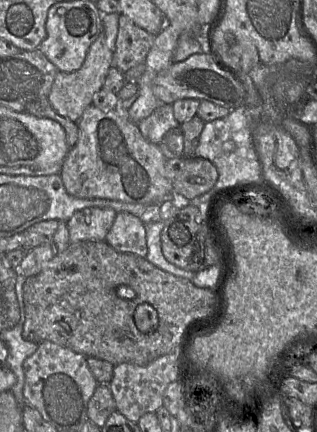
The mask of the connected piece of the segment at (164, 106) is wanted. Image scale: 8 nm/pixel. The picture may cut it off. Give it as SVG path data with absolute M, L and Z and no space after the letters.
M160 103L148 117L135 124L149 142L158 145L169 130L181 125L174 117L172 104L168 103Z

